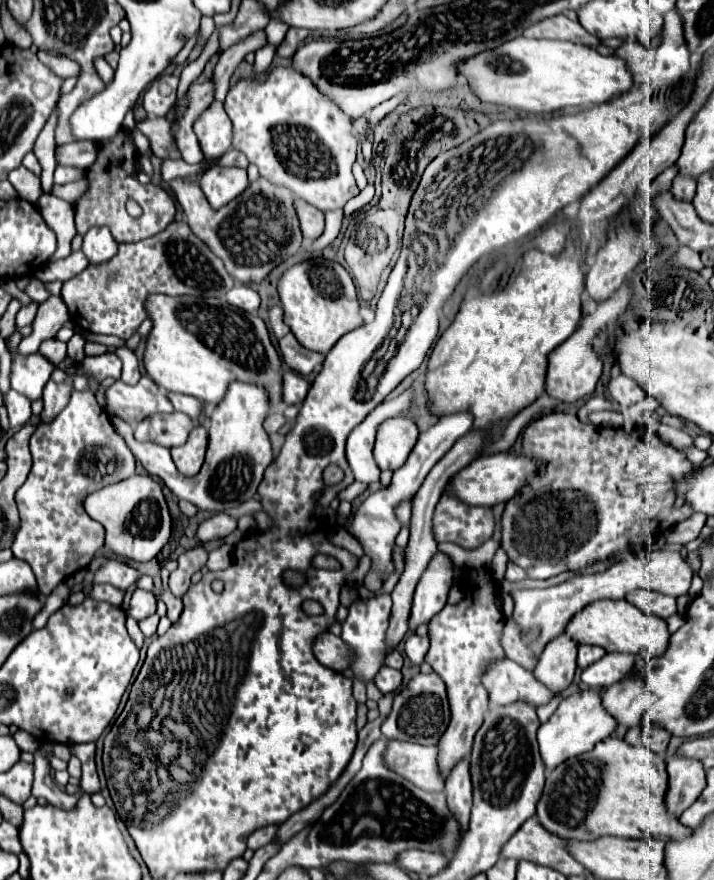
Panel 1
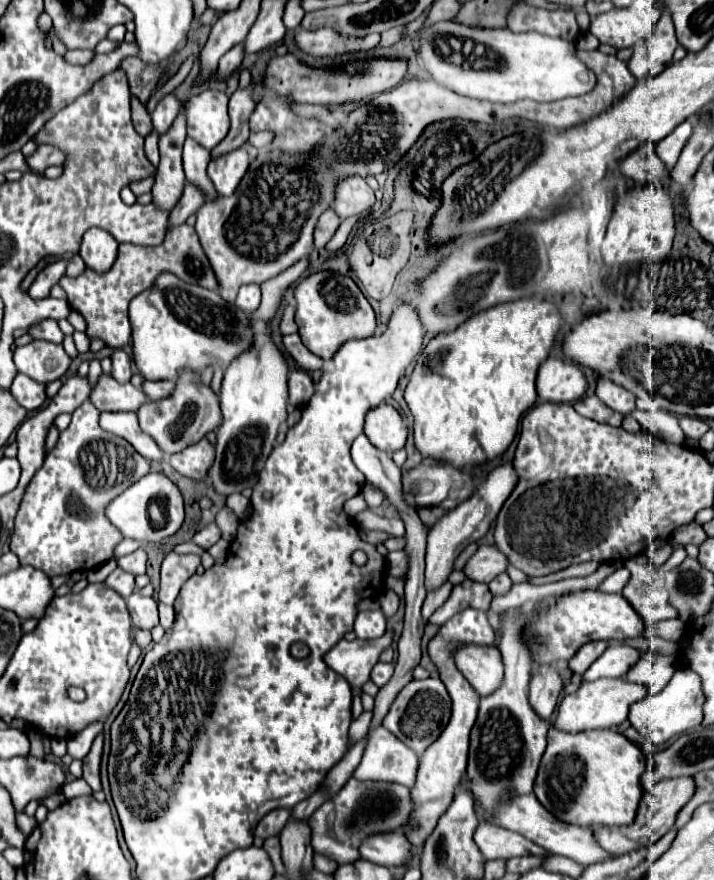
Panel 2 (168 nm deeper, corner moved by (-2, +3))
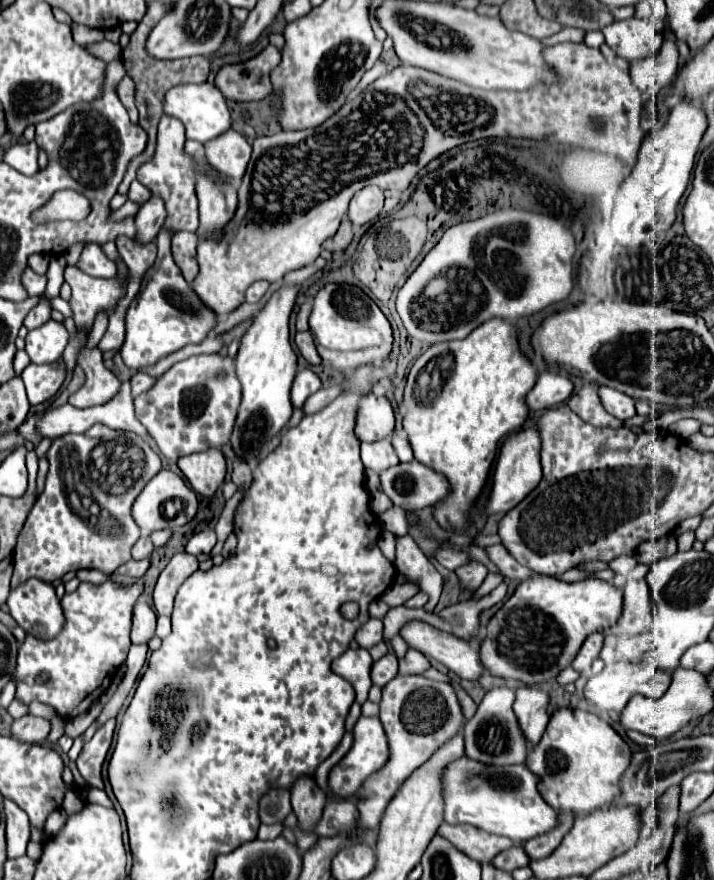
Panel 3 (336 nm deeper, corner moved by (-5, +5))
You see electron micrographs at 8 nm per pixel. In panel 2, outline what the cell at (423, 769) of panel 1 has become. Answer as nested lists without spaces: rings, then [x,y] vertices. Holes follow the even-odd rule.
[[[379,725],[369,731],[361,763],[353,771],[353,777],[359,781],[385,781],[411,787],[417,767],[419,757]]]

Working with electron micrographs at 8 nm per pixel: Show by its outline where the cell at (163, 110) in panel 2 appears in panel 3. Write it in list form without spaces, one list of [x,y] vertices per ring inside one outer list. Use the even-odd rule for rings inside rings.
[[[162,115],[160,125],[158,125],[158,147],[156,153],[152,157],[152,161],[144,163],[138,169],[138,181],[142,185],[146,185],[152,195],[158,195],[164,199],[166,203],[166,227],[170,227],[172,231],[198,231],[198,199],[196,199],[196,191],[194,191],[194,173],[196,173],[196,165],[192,163],[190,155],[184,153],[184,125],[182,121],[178,121],[176,117],[166,117]]]

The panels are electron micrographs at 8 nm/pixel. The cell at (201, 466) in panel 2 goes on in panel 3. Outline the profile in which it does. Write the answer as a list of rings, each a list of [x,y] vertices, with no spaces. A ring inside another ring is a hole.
[[[206,449],[194,455],[180,457],[178,467],[192,489],[204,497],[212,497],[226,475],[226,461],[220,449]]]

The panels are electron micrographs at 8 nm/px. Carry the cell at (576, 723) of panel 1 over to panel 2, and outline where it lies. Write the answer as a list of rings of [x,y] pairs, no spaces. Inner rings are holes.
[[[623,677],[617,679],[597,679],[597,681],[583,681],[581,687],[565,695],[565,699],[559,705],[559,717],[555,721],[555,727],[573,733],[573,731],[587,731],[587,729],[609,729],[619,723],[623,723],[629,715],[631,703],[647,697],[649,691],[641,683],[629,683]]]

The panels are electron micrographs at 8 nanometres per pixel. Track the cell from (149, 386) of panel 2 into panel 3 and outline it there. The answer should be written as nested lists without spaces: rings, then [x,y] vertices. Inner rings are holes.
[[[136,373],[136,375],[132,377],[132,381],[130,381],[130,383],[132,383],[132,395],[136,397],[136,395],[140,395],[140,393],[150,391],[156,381],[158,381],[158,379],[152,377],[152,375],[148,375],[148,373]]]

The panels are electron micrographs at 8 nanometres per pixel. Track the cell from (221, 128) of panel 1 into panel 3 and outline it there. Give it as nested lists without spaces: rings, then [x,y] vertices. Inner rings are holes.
[[[202,83],[202,85],[178,85],[174,89],[170,89],[166,93],[166,101],[164,101],[164,113],[178,117],[184,127],[186,127],[186,137],[200,141],[200,143],[208,143],[216,137],[220,137],[222,133],[226,133],[232,125],[230,121],[230,109],[226,99],[222,97],[220,89],[216,89],[210,83]]]

